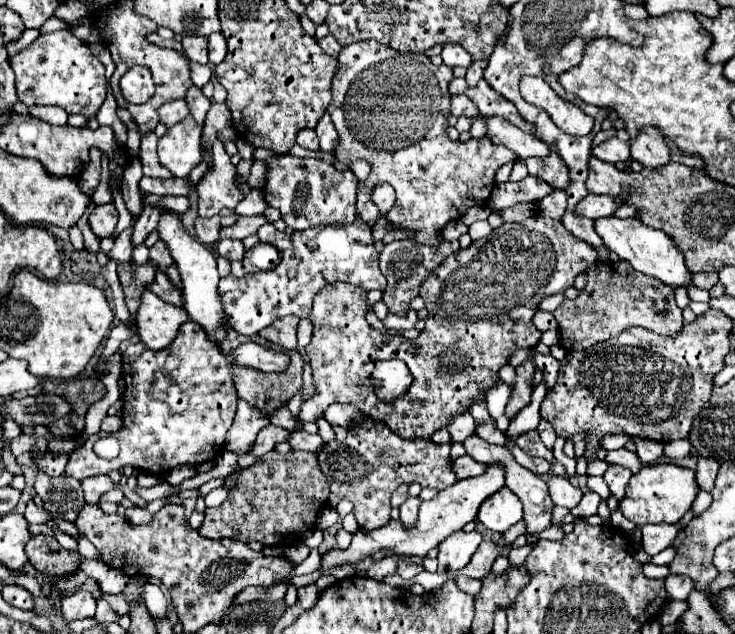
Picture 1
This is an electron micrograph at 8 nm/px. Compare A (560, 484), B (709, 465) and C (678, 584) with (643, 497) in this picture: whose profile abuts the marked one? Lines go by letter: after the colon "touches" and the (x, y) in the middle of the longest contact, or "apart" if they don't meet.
A: apart
B: touches (696, 480)
C: apart

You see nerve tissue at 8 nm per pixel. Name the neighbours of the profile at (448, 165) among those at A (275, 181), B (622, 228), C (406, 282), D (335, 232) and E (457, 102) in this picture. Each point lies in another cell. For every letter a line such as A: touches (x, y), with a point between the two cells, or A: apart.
A: touches (355, 199)
B: apart
C: touches (427, 245)
D: touches (365, 222)
E: touches (449, 103)

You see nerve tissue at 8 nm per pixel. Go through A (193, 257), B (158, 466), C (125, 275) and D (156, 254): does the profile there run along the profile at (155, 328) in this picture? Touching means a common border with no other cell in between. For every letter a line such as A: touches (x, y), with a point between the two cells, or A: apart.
A: touches (186, 312)
B: touches (168, 344)
C: touches (139, 303)
D: apart

